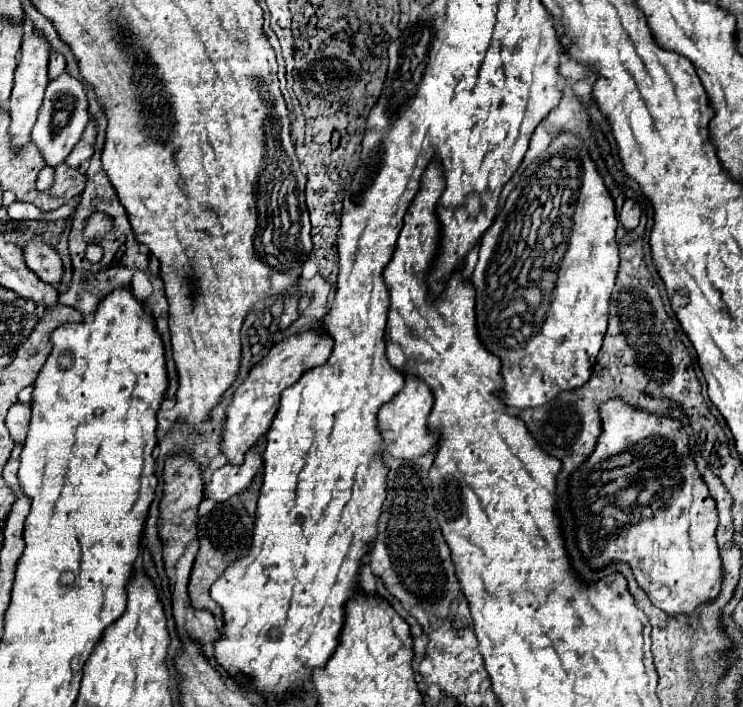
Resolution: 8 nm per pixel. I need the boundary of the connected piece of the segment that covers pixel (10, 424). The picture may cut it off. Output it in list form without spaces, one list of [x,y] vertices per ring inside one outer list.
[[[15,403],[11,409],[9,409],[9,415],[7,415],[7,429],[13,437],[15,443],[23,445],[23,439],[27,437],[27,431],[29,431],[29,419],[31,419],[31,411],[29,411],[29,405],[21,405],[21,403]]]

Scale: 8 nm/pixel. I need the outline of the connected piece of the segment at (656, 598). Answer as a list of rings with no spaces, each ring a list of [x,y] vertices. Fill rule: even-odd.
[[[611,399],[609,403],[605,403],[605,407],[601,407],[601,419],[605,423],[605,431],[601,433],[601,439],[599,439],[599,443],[597,443],[597,447],[593,451],[593,457],[589,457],[589,461],[585,463],[585,467],[581,471],[577,471],[577,475],[571,479],[571,487],[569,487],[571,505],[577,511],[577,527],[579,527],[577,541],[579,541],[579,547],[583,551],[583,555],[589,559],[589,565],[593,569],[599,569],[599,567],[607,565],[609,561],[627,561],[633,567],[637,583],[645,589],[645,593],[649,593],[651,603],[655,607],[663,609],[665,613],[669,613],[669,615],[693,613],[693,609],[699,603],[717,597],[717,593],[721,589],[721,557],[719,557],[719,549],[717,549],[717,541],[715,541],[715,527],[717,527],[715,501],[711,499],[711,495],[707,491],[707,485],[703,483],[703,479],[701,479],[701,475],[699,475],[699,471],[695,467],[695,461],[689,455],[687,433],[681,429],[679,421],[673,421],[669,417],[659,417],[659,415],[643,413],[639,409],[623,405],[619,399]],[[665,501],[669,501],[669,503],[665,503]],[[649,503],[655,503],[655,505],[663,505],[665,503],[665,505],[663,507],[643,507],[643,505],[649,505]]]

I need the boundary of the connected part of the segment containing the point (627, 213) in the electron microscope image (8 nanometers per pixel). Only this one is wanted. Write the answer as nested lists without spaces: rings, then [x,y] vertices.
[[[627,199],[627,201],[623,203],[621,213],[619,213],[619,223],[629,231],[629,229],[635,229],[635,227],[639,225],[639,217],[641,217],[639,205],[637,205],[635,201]]]

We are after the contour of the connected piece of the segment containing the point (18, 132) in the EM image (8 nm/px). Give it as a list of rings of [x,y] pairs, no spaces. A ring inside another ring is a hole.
[[[35,31],[33,39],[23,41],[21,59],[19,59],[19,65],[17,65],[17,71],[15,71],[15,85],[13,85],[11,99],[9,99],[9,117],[11,117],[9,137],[11,137],[11,151],[13,153],[19,153],[27,143],[31,143],[31,129],[37,121],[41,101],[43,101],[43,93],[45,93],[47,83],[49,83],[47,61],[49,61],[49,45]]]

